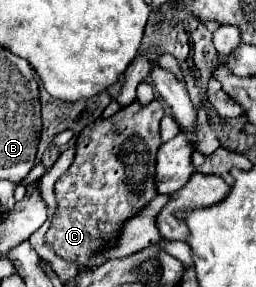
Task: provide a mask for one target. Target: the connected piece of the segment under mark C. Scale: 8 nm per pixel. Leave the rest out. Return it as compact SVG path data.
M134 100L128 108L116 112L110 118L98 118L88 124L76 138L76 158L72 166L60 176L58 184L54 184L56 192L56 212L52 216L52 224L46 232L46 244L66 262L86 264L92 256L102 252L104 246L112 246L120 234L122 224L138 214L154 196L154 168L156 168L156 152L160 142L160 120L164 116L160 100L152 100L150 104L140 104Z

